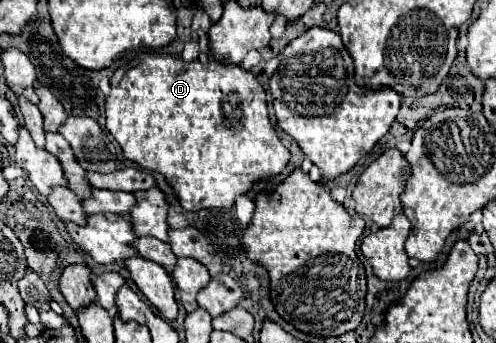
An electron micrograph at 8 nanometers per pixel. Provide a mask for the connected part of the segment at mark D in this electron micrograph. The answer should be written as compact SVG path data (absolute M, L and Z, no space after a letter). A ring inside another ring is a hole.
M138 53L136 59L134 59L134 65L130 69L118 69L114 71L112 79L110 79L110 85L112 85L112 93L110 97L106 99L106 129L112 133L112 137L120 143L122 147L122 153L128 161L134 161L138 163L142 169L148 169L148 171L158 171L164 175L164 179L168 181L168 185L174 189L180 205L186 209L186 211L200 211L200 209L228 209L234 205L236 197L238 195L246 195L254 183L262 181L262 179L270 179L270 177L276 177L290 161L290 151L280 143L278 139L278 133L276 129L272 127L270 123L270 117L268 117L268 107L266 107L266 93L262 89L262 85L256 81L256 77L250 73L250 71L244 71L242 67L238 65L232 65L232 67L226 67L226 65L220 65L218 61L208 61L208 63L202 63L202 61L182 61L182 59L176 59L172 55L162 55L162 53Z

